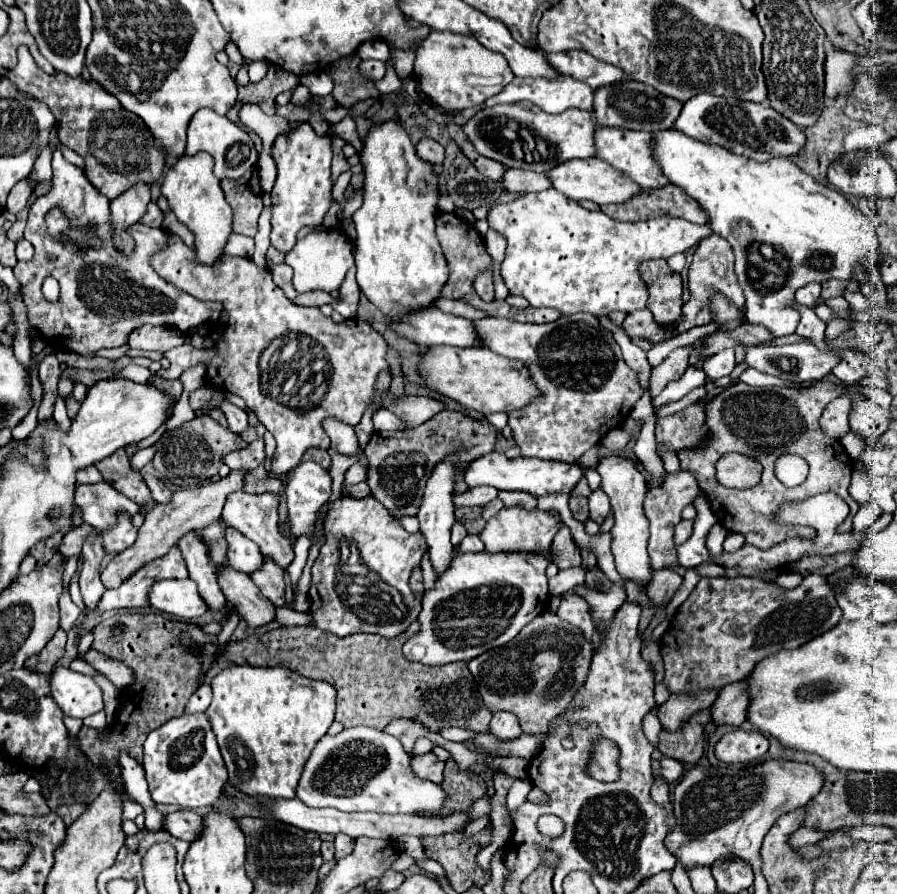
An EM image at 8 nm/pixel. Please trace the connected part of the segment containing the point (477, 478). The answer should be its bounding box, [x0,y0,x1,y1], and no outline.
[461,452,583,498]

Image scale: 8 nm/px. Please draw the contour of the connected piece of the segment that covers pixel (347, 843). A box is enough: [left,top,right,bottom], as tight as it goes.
[335,834,355,858]

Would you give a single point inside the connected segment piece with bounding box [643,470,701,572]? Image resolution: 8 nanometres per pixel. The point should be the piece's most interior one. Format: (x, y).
(663, 504)

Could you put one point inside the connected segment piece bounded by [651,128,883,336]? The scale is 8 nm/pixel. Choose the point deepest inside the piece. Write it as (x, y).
(774, 202)

